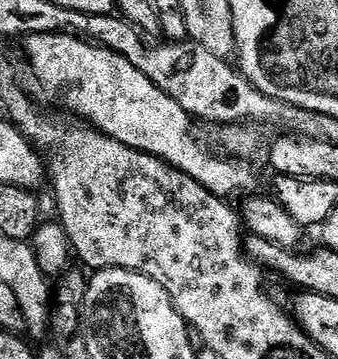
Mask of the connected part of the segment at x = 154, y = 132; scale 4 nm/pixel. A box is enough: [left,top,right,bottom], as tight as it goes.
[22,32,257,200]

